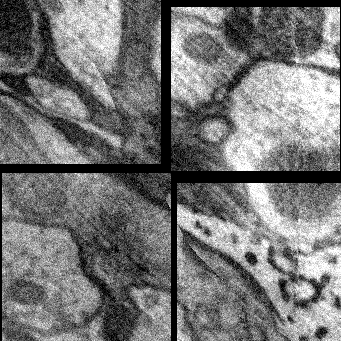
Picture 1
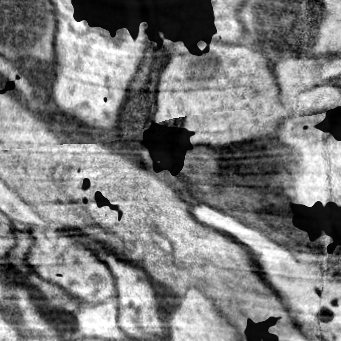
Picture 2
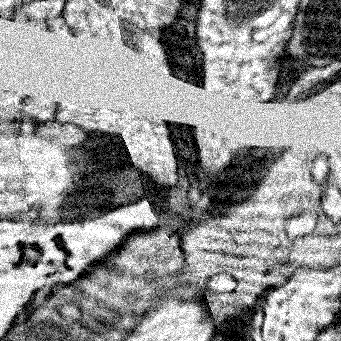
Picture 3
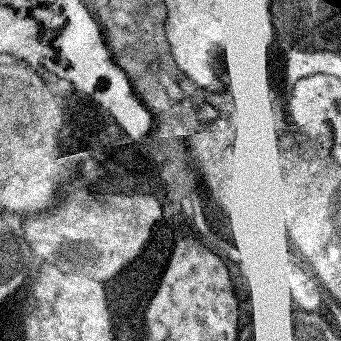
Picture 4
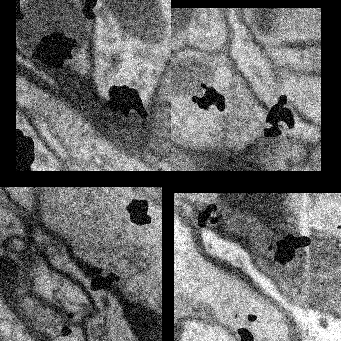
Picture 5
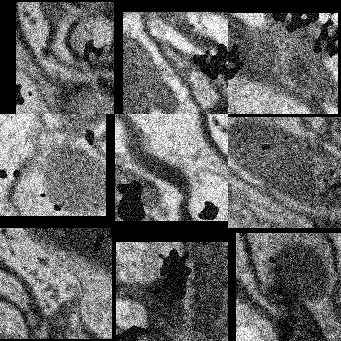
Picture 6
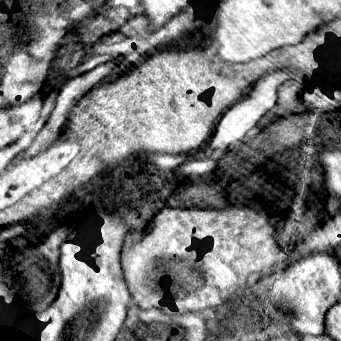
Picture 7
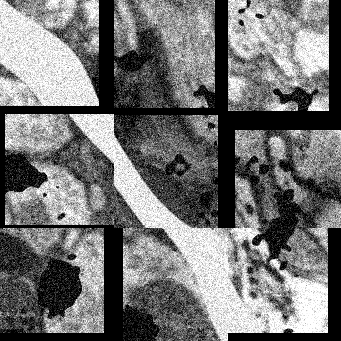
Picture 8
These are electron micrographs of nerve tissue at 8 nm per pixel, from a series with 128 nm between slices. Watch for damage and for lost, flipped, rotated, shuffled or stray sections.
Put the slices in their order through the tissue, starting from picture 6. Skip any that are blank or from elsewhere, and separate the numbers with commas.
6, 7, 5, 2, 3, 4, 1, 8

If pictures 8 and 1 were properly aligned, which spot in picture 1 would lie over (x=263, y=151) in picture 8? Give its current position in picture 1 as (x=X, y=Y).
(x=151, y=252)

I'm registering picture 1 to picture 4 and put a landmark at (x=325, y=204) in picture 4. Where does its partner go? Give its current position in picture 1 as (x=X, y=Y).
(x=64, y=190)

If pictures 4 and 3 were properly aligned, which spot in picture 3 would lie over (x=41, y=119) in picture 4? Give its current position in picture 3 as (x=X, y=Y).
(x=49, y=180)

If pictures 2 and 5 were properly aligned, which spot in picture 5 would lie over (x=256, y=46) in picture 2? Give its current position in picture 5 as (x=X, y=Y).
(x=246, y=49)

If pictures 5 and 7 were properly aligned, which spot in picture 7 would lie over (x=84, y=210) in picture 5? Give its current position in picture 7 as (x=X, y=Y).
(x=100, y=122)

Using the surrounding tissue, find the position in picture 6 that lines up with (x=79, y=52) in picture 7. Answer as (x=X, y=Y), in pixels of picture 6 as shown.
(x=171, y=52)

